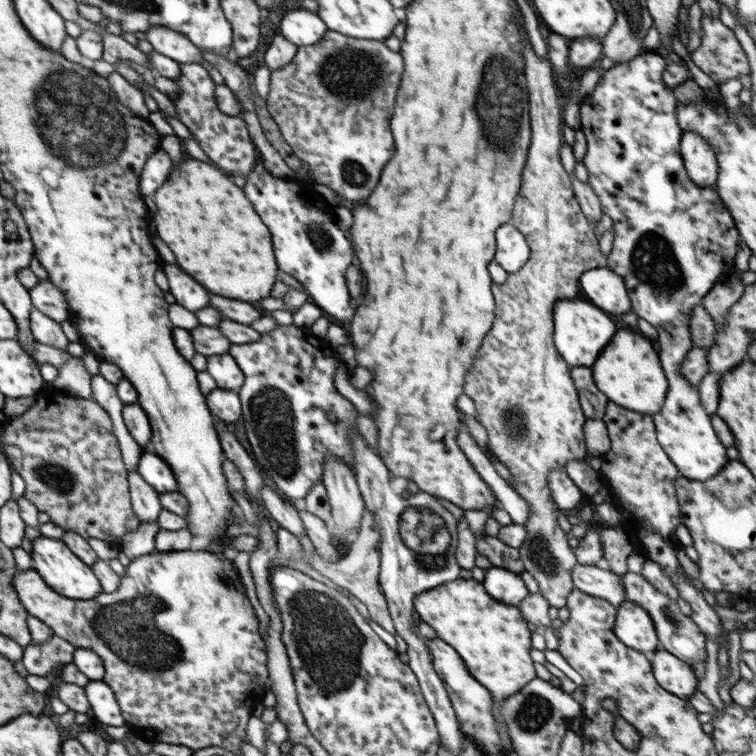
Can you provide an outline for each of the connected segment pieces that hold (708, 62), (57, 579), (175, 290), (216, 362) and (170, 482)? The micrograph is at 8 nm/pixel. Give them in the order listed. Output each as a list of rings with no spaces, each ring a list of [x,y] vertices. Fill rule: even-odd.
[[[704,15],[701,29],[701,44],[691,53],[691,59],[702,72],[718,86],[738,79],[741,74],[751,74],[749,58],[732,29],[719,18]]]
[[[40,536],[32,541],[31,559],[43,580],[56,592],[74,600],[90,600],[103,593],[101,581],[88,564],[60,540]]]
[[[164,264],[164,274],[169,282],[170,297],[176,304],[193,313],[208,306],[210,294],[184,270],[174,264]]]
[[[229,352],[208,356],[205,371],[216,381],[218,388],[238,391],[244,384],[244,373]]]
[[[144,452],[136,469],[156,492],[164,493],[179,490],[179,481],[176,480],[174,469],[156,452]]]

